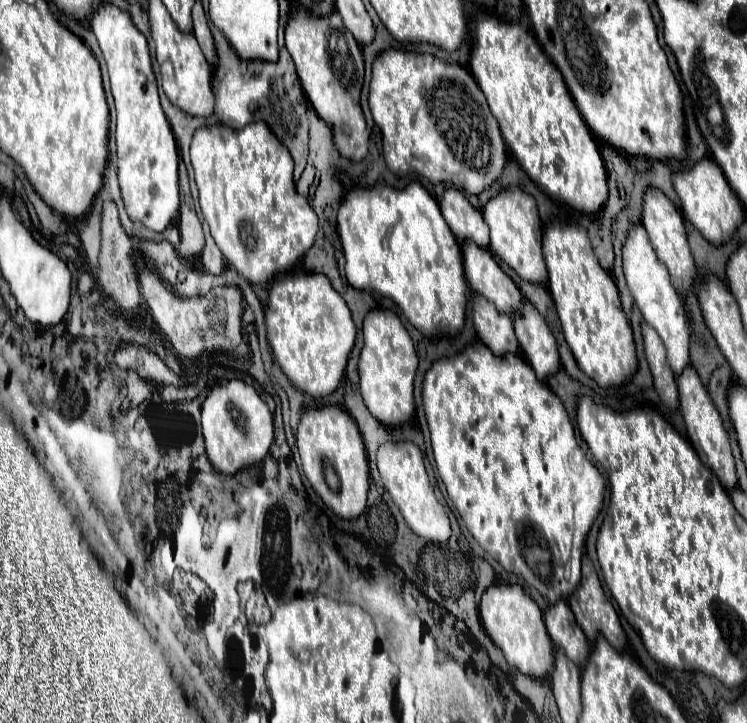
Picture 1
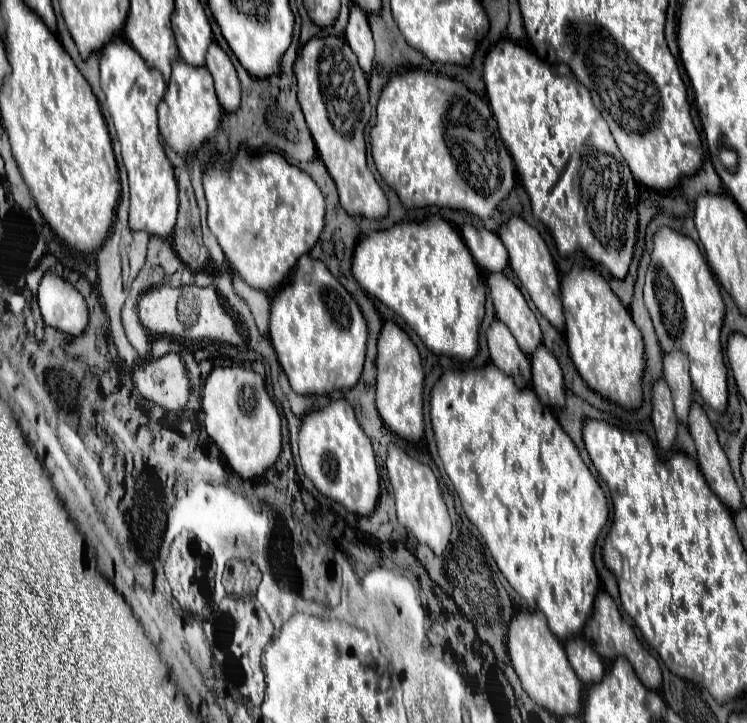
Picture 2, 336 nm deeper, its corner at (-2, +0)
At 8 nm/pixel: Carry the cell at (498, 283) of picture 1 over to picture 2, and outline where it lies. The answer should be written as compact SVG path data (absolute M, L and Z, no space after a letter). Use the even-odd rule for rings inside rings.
M488 274L488 288L496 316L512 330L524 354L532 354L540 342L540 326L520 288L504 274Z

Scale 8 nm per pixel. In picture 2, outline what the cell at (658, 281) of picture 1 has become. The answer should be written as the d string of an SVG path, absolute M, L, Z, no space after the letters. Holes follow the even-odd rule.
M674 352L664 356L664 380L670 386L674 410L682 424L688 422L688 410L692 404L692 382L688 358L684 352Z

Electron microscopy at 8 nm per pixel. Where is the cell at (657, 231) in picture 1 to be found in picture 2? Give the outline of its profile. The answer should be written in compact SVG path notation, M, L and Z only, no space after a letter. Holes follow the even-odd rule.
M660 228L654 234L652 262L646 272L644 302L652 316L662 350L670 352L676 348L686 352L690 360L690 376L694 388L700 392L710 408L724 412L728 404L728 372L720 344L724 300L706 258L690 236L680 234L672 228Z

